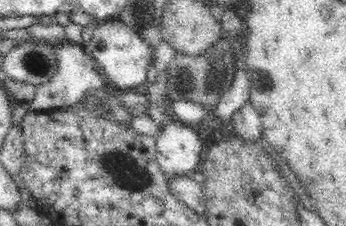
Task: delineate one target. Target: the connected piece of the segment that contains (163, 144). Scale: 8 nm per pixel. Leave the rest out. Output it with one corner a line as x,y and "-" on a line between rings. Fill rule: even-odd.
171,122
156,136
156,161
168,186
193,177
201,163
203,143
190,125

